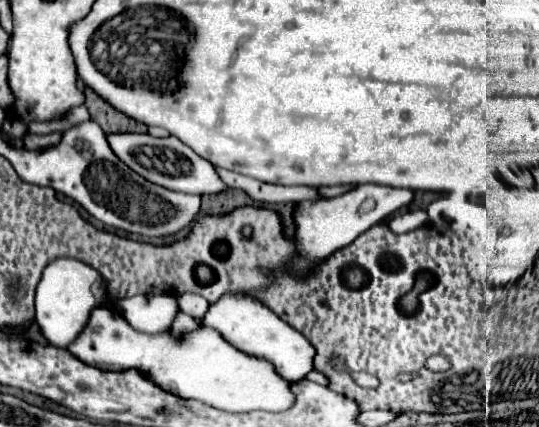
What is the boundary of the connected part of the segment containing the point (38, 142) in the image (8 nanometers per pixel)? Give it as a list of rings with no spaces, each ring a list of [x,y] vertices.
[[[54,132],[54,134],[46,134],[46,136],[40,136],[40,134],[26,134],[24,136],[24,146],[28,150],[42,150],[46,146],[52,146],[52,144],[58,144],[60,142],[60,134]]]

